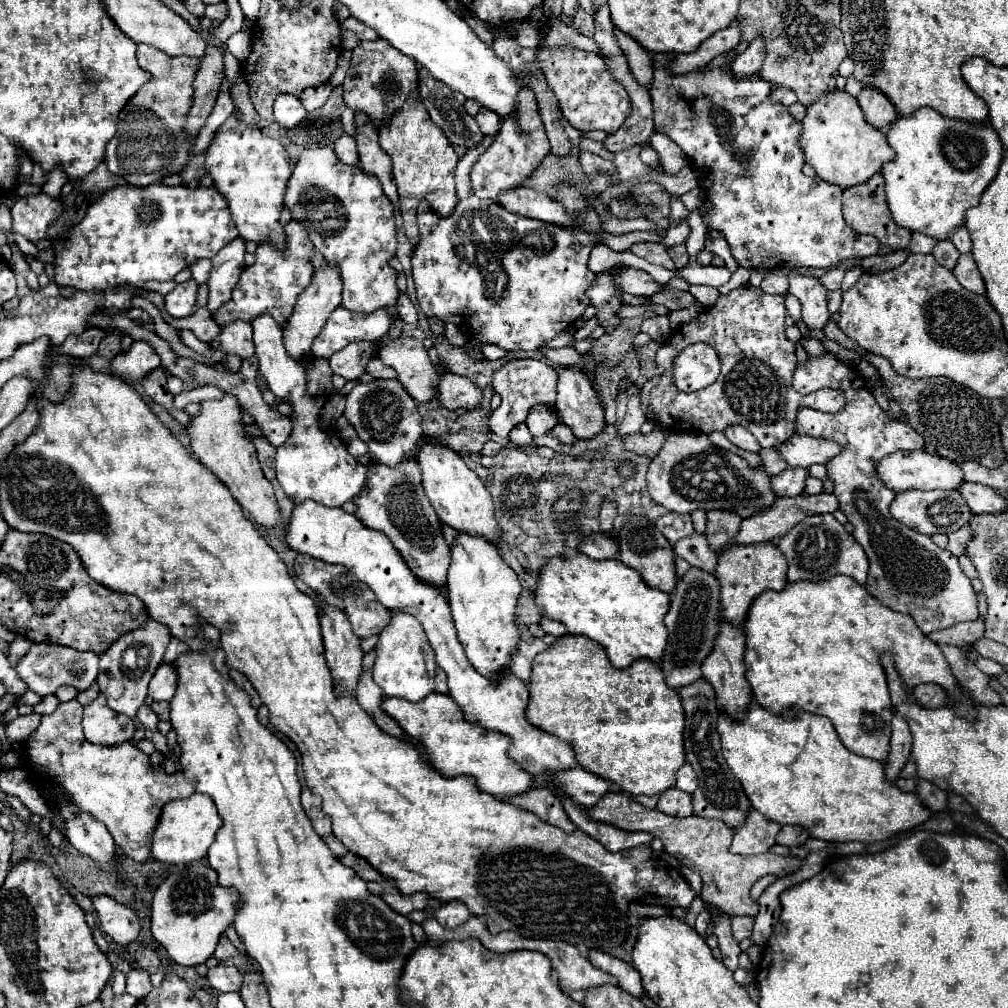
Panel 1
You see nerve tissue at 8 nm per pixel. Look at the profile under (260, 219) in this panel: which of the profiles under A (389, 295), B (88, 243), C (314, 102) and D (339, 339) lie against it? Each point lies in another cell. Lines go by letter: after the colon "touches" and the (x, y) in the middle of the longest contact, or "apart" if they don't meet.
A: touches (285, 188)
B: touches (228, 209)
C: apart
D: apart

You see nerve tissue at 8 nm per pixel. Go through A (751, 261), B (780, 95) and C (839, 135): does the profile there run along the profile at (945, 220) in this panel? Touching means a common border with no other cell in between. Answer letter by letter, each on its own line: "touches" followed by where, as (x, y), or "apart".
A: apart
B: apart
C: touches (891, 148)

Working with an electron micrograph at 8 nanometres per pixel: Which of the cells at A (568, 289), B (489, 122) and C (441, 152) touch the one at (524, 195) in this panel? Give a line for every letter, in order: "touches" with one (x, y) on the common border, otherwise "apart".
A: touches (535, 218)
B: apart
C: apart

